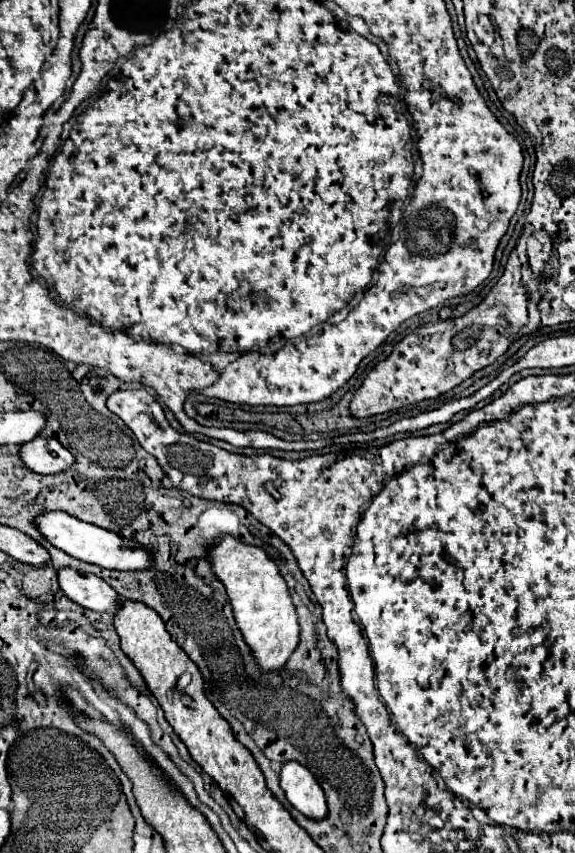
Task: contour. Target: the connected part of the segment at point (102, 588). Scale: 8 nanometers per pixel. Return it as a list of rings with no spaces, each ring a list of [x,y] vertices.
[[[71,567],[57,569],[61,591],[85,609],[115,613],[119,609],[119,595],[101,577],[93,573],[79,573]]]

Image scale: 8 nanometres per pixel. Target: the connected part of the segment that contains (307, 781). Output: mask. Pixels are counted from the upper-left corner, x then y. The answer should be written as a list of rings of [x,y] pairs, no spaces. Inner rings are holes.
[[[291,761],[281,767],[281,789],[285,791],[289,803],[307,819],[323,821],[327,817],[323,789],[319,787],[311,771],[307,771],[303,765]]]

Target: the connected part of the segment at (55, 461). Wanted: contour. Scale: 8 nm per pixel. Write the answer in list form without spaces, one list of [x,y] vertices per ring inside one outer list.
[[[43,435],[31,439],[31,443],[23,443],[19,449],[19,457],[23,465],[41,475],[53,475],[73,465],[73,455],[55,437]]]

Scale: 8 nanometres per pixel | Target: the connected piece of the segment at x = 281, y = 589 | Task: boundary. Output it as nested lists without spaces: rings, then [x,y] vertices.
[[[221,535],[215,539],[207,549],[207,557],[211,561],[213,573],[227,589],[237,627],[243,635],[243,641],[251,647],[259,669],[265,673],[283,669],[299,643],[299,623],[295,605],[283,577],[277,571],[277,565],[261,547],[241,543],[231,535]]]

